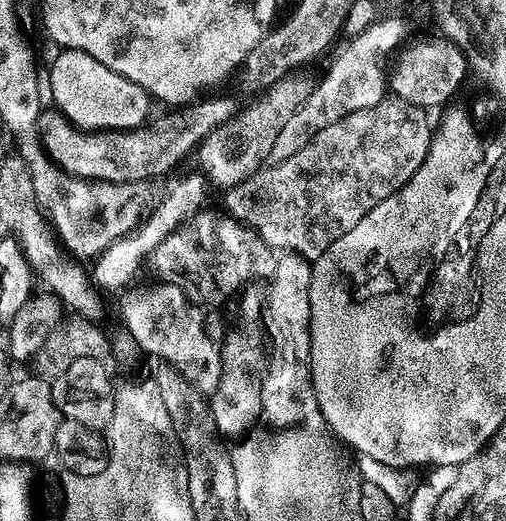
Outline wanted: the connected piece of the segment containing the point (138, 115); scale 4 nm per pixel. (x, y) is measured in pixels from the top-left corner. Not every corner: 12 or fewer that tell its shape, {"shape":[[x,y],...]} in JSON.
{"shape":[[88,53],[50,67],[53,106],[85,133],[151,118],[140,85]]}

